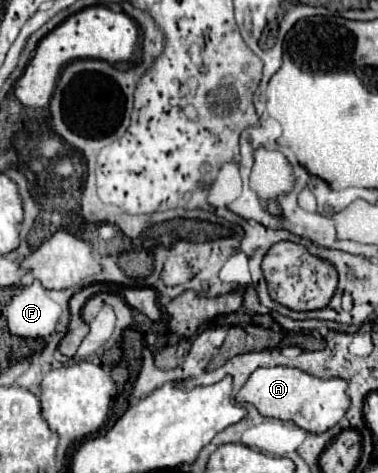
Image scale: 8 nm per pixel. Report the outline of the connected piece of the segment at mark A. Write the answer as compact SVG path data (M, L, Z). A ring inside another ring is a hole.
M259 367L237 393L237 403L251 403L263 417L293 421L309 433L323 433L337 425L349 409L347 383L339 377L321 379L295 367Z

